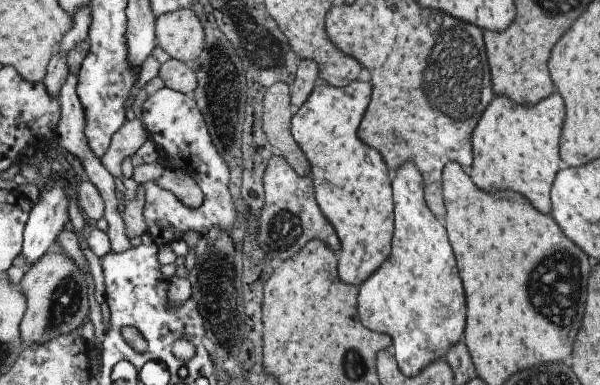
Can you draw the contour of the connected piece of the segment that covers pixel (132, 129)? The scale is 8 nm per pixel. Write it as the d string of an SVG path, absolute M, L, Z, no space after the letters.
M138 115L131 120L125 119L121 127L113 132L109 147L99 161L113 177L121 177L121 161L132 156L147 140L148 133Z

